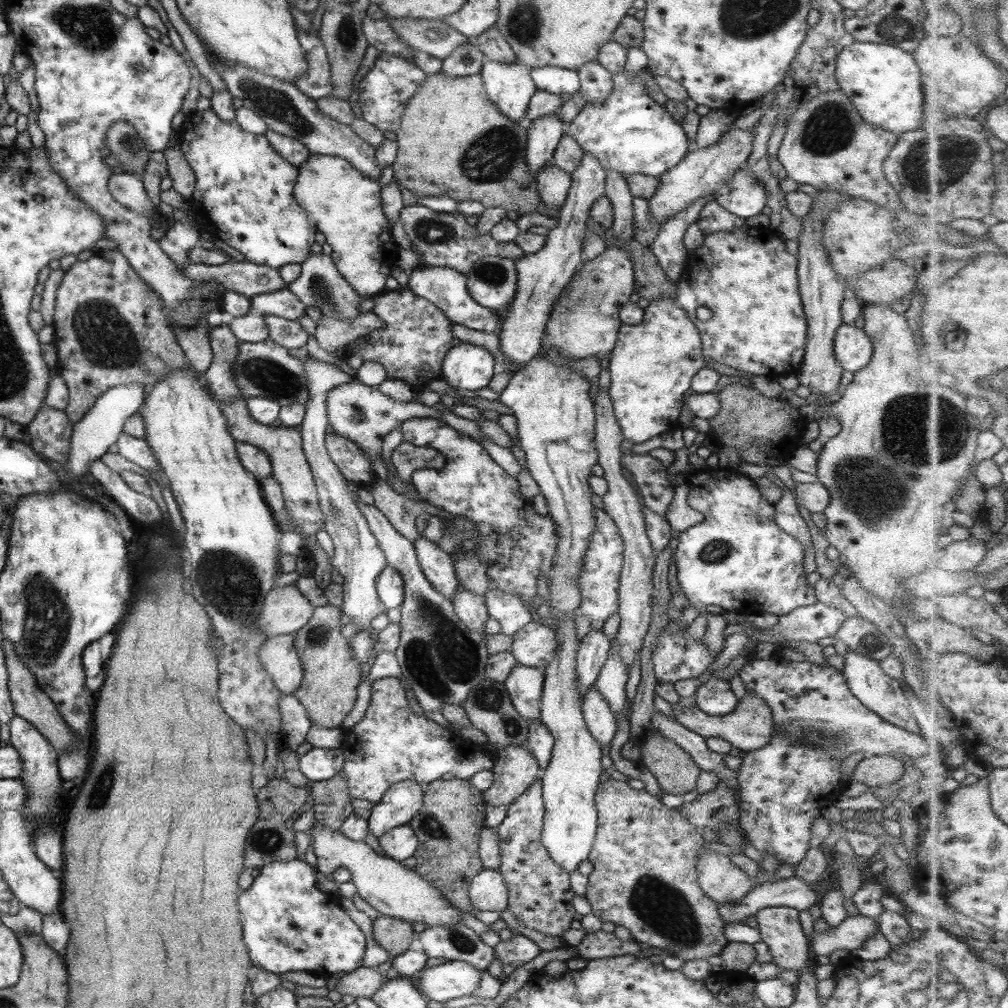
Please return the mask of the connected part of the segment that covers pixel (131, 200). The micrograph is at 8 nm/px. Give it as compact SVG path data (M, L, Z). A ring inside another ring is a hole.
M119 172L108 178L107 189L115 202L127 207L135 214L147 217L149 223L155 224L159 220L155 205L147 197L142 186L142 180L129 173Z

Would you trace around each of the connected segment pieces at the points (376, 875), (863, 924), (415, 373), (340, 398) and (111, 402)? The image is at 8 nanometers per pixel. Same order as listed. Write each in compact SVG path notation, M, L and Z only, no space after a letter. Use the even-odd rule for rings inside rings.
M315 820L310 830L309 840L312 840L314 868L331 881L336 868L345 867L351 872L350 882L355 885L356 893L377 911L377 915L391 916L411 925L420 921L425 928L463 926L459 911L451 907L429 882L416 876L413 868L409 869L402 866L399 861L376 854L364 841L349 840L338 830L329 830Z
M847 916L835 929L829 928L825 933L813 932L809 937L811 957L829 956L833 950L859 949L863 942L874 938L878 925L874 918L867 916Z
M408 288L385 290L375 294L372 301L371 311L383 321L383 326L365 335L367 346L363 344L357 352L361 355L361 362L377 362L385 369L387 379L399 380L417 390L439 378L443 358L453 346L451 322L439 308L425 298L415 296Z
M355 380L355 381L351 381L351 382L347 382L347 383L346 383L346 384L343 384L343 385L340 385L340 386L335 386L335 387L331 387L331 390L329 390L329 391L328 391L328 394L327 394L327 399L326 399L326 410L327 410L327 413L326 413L326 414L327 414L327 417L328 417L328 424L329 424L329 425L330 425L330 426L331 426L331 428L332 428L332 429L333 429L333 433L334 433L334 434L335 434L335 435L338 435L338 436L341 436L341 437L345 437L345 438L347 438L347 439L349 439L349 441L351 441L351 442L353 442L353 443L354 443L354 444L355 444L355 445L356 445L356 446L357 446L357 447L358 447L358 448L359 448L359 449L360 449L360 450L361 450L361 451L362 451L362 452L363 452L363 453L364 453L364 456L366 456L366 458L368 458L368 462L370 462L370 463L372 463L372 462L373 462L373 460L374 460L374 458L375 458L375 457L377 457L377 455L379 455L379 456L380 456L380 459L381 459L381 461L382 461L382 462L383 462L383 459L382 459L382 457L381 457L381 455L380 455L380 449L381 449L381 442L382 442L382 438L383 438L383 437L384 437L384 436L385 436L385 435L386 435L386 434L387 434L387 433L389 433L389 431L392 431L392 430L393 430L393 429L395 429L395 430L398 430L398 429L399 429L399 428L400 428L400 427L401 427L401 424L402 424L402 423L403 423L403 422L406 422L406 421L407 421L407 420L408 420L408 419L411 419L411 418L440 418L440 420L443 420L443 423L444 423L444 424L445 424L445 425L446 425L446 426L449 426L449 427L450 427L450 428L453 428L453 430L455 430L455 431L458 431L458 432L459 432L459 433L460 433L460 434L463 434L463 435L466 435L466 436L467 436L467 437L469 437L469 438L470 438L470 439L474 439L474 438L483 438L483 436L484 436L484 435L483 435L483 434L482 434L482 433L481 433L481 432L480 432L480 429L479 429L479 428L478 428L478 424L476 424L476 422L475 422L475 421L471 421L471 420L466 420L466 419L465 419L465 418L458 418L458 417L457 417L457 416L455 416L455 414L452 414L452 412L451 412L451 411L450 411L450 412L449 412L449 413L441 413L441 412L439 412L439 411L435 411L435 410L434 410L434 409L433 409L433 408L431 408L431 407L429 407L429 406L426 406L426 405L423 405L423 404L420 404L420 403L418 403L418 402L417 402L417 401L416 401L416 402L407 402L407 403L401 403L401 402L396 402L396 401L393 401L393 400L390 400L390 399L389 399L389 398L388 398L388 397L387 397L387 396L386 396L386 395L383 395L383 394L380 394L380 393L379 393L379 390L377 390L377 387L369 387L369 386L364 386L364 385L363 385L363 384L362 384L362 383L359 383L359 382L356 382L356 380Z
M121 384L101 394L91 409L78 421L72 424L72 435L68 447L68 461L60 464L63 472L79 480L91 464L107 453L109 446L122 433L125 422L135 415L144 402L146 386L143 384Z

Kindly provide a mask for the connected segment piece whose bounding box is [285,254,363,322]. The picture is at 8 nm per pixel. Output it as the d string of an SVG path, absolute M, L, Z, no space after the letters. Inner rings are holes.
M310 254L299 264L299 276L285 284L285 288L299 299L306 307L317 308L323 318L331 320L351 320L359 314L359 302L363 299L355 290L343 280L343 277L337 272L330 255Z

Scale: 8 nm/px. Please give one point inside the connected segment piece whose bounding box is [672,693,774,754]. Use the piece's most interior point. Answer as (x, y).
(748, 726)

